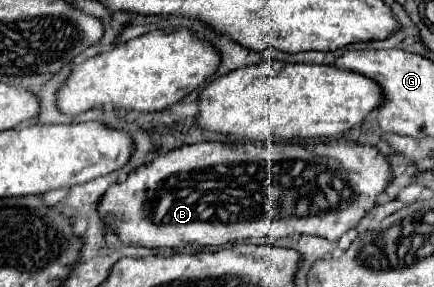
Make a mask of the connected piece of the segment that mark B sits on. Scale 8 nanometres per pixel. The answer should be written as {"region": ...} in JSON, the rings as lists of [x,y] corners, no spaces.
{"region":[[[339,139],[333,143],[309,143],[309,145],[255,145],[255,143],[235,143],[235,145],[221,145],[221,143],[197,143],[197,145],[183,145],[179,149],[169,151],[167,155],[157,155],[155,161],[141,165],[139,169],[133,169],[123,183],[113,183],[101,201],[97,203],[99,217],[103,221],[105,231],[117,235],[125,245],[137,245],[137,247],[151,247],[151,249],[179,249],[187,245],[195,247],[207,247],[207,245],[223,245],[227,241],[235,239],[247,239],[247,237],[289,237],[289,235],[321,235],[329,241],[339,239],[347,229],[355,227],[357,221],[373,207],[375,197],[385,191],[385,187],[391,181],[391,167],[387,159],[371,145],[357,145],[347,139]]]}

